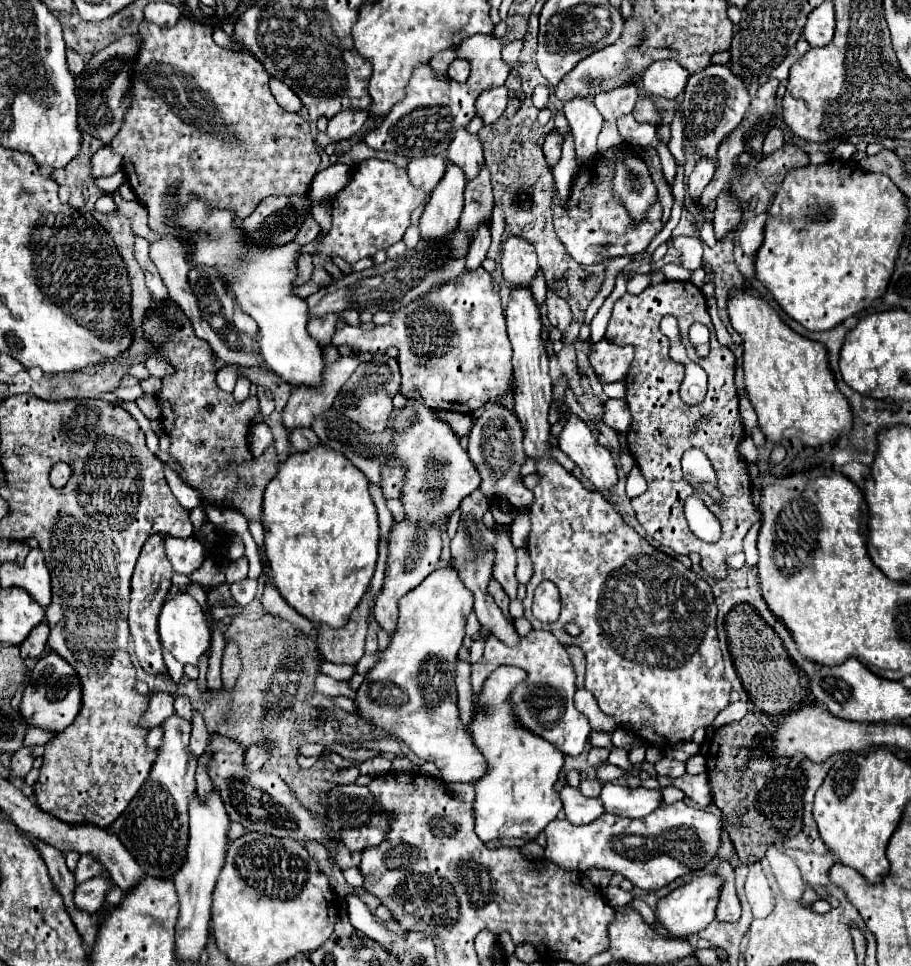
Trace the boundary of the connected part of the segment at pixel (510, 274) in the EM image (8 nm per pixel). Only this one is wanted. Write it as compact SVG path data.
M509 236L501 248L501 270L511 288L531 288L539 272L533 246L523 238Z

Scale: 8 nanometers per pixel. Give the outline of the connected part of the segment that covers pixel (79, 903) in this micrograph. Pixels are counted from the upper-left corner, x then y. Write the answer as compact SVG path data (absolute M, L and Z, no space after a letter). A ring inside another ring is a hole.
M95 876L93 880L83 882L81 886L77 886L77 890L73 894L73 904L79 910L95 914L105 904L107 888L109 888L109 884L101 876Z

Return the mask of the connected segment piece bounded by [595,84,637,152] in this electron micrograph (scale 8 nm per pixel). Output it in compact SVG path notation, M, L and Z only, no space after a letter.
M625 84L595 96L595 106L603 114L603 130L599 134L599 152L619 144L623 138L617 130L617 118L631 114L637 102L637 86Z

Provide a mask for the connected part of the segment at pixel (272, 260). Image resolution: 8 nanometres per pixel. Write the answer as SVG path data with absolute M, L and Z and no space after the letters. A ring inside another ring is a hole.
M192 200L177 212L177 218L173 214L173 208L169 208L169 220L175 222L177 227L185 226L192 234L193 250L191 260L197 264L209 264L217 266L221 272L225 284L233 290L239 306L245 314L249 314L257 326L259 326L259 344L261 354L265 358L265 364L287 384L291 386L307 386L307 388L319 388L323 384L323 370L325 360L321 346L309 338L307 332L307 306L303 298L297 298L291 294L291 282L297 274L297 266L293 264L299 246L289 242L285 246L279 246L277 250L253 250L247 248L245 252L237 250L237 228L233 226L233 212L229 210L205 210L200 200ZM197 230L206 230L206 234L197 234Z

